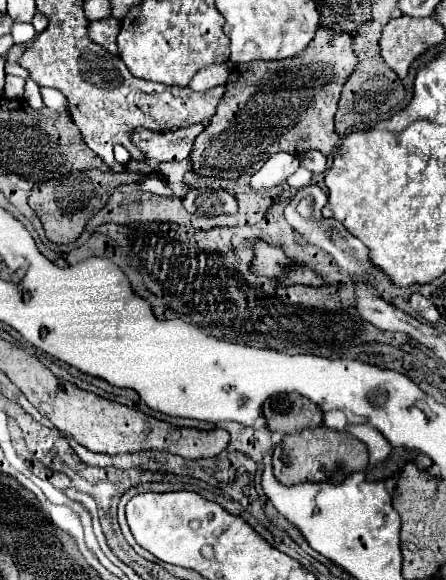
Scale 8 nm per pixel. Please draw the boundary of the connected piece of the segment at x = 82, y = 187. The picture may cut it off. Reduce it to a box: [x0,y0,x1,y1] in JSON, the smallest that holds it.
[28,170,148,244]

